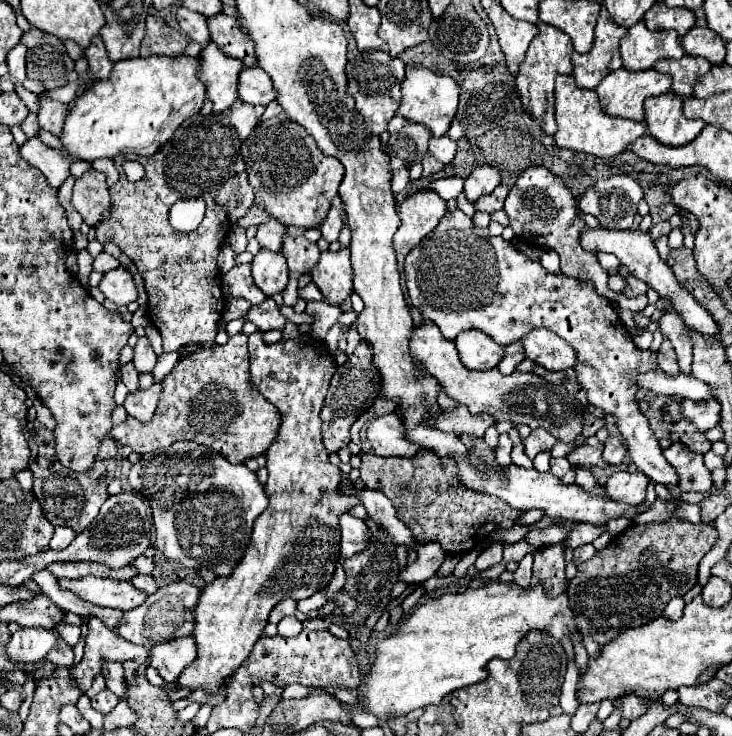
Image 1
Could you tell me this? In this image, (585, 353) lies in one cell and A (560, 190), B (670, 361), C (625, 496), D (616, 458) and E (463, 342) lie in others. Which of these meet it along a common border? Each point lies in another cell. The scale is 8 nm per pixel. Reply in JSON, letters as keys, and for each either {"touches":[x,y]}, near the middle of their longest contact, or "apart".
{"A":{"touches":[590,282]},"B":{"touches":[657,361]},"C":{"touches":[645,475]},"D":{"touches":[624,444]},"E":{"touches":[482,332]}}

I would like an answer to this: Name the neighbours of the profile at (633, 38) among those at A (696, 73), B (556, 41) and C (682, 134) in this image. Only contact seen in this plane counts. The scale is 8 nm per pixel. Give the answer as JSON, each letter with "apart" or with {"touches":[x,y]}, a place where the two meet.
{"A":{"touches":[667,58]},"B":"apart","C":"apart"}

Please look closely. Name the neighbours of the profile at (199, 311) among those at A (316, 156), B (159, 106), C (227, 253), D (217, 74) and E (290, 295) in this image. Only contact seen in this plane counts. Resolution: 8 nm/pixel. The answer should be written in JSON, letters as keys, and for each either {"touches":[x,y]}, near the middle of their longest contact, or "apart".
{"A":{"touches":[239,148]},"B":{"touches":[161,146]},"C":{"touches":[217,263]},"D":{"touches":[220,112]},"E":"apart"}

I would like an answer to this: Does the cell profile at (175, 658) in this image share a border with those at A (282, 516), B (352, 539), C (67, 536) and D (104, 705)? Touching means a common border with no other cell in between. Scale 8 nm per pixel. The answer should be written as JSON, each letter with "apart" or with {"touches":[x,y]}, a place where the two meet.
{"A":{"touches":[193,660]},"B":"apart","C":"apart","D":"apart"}

